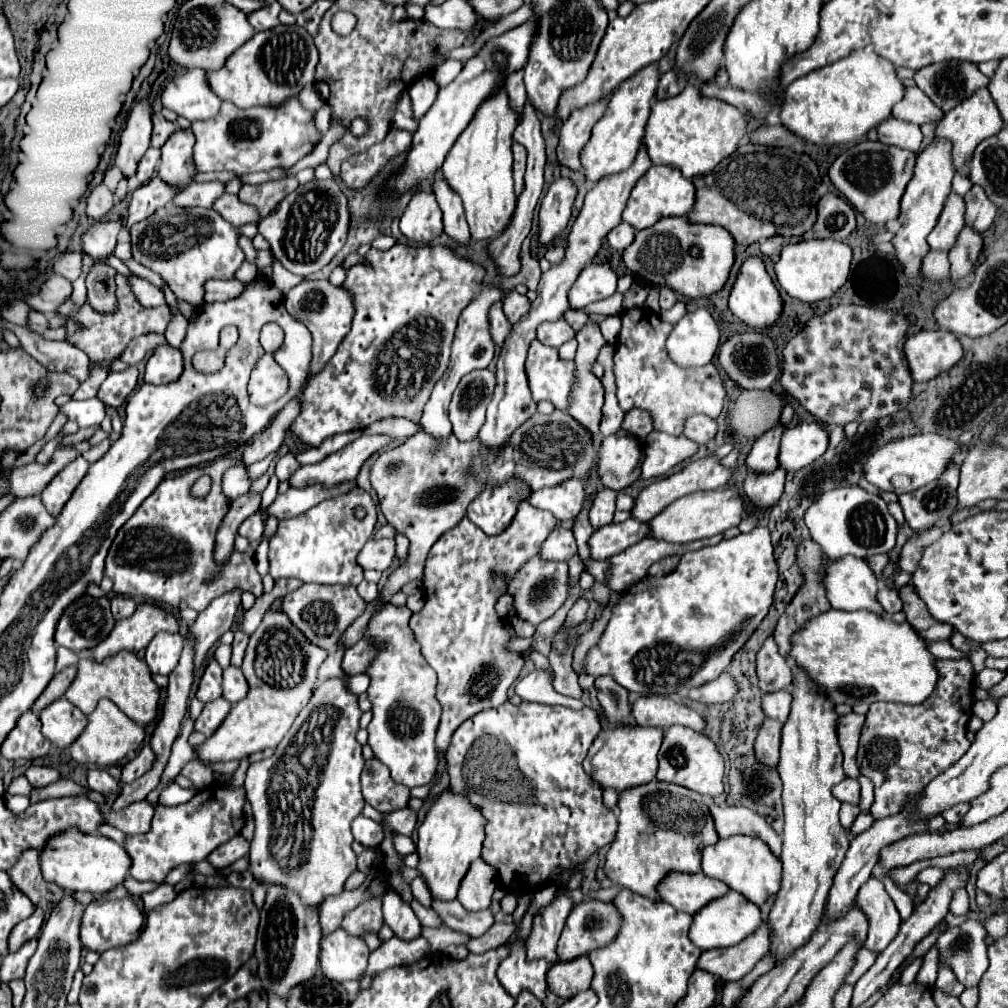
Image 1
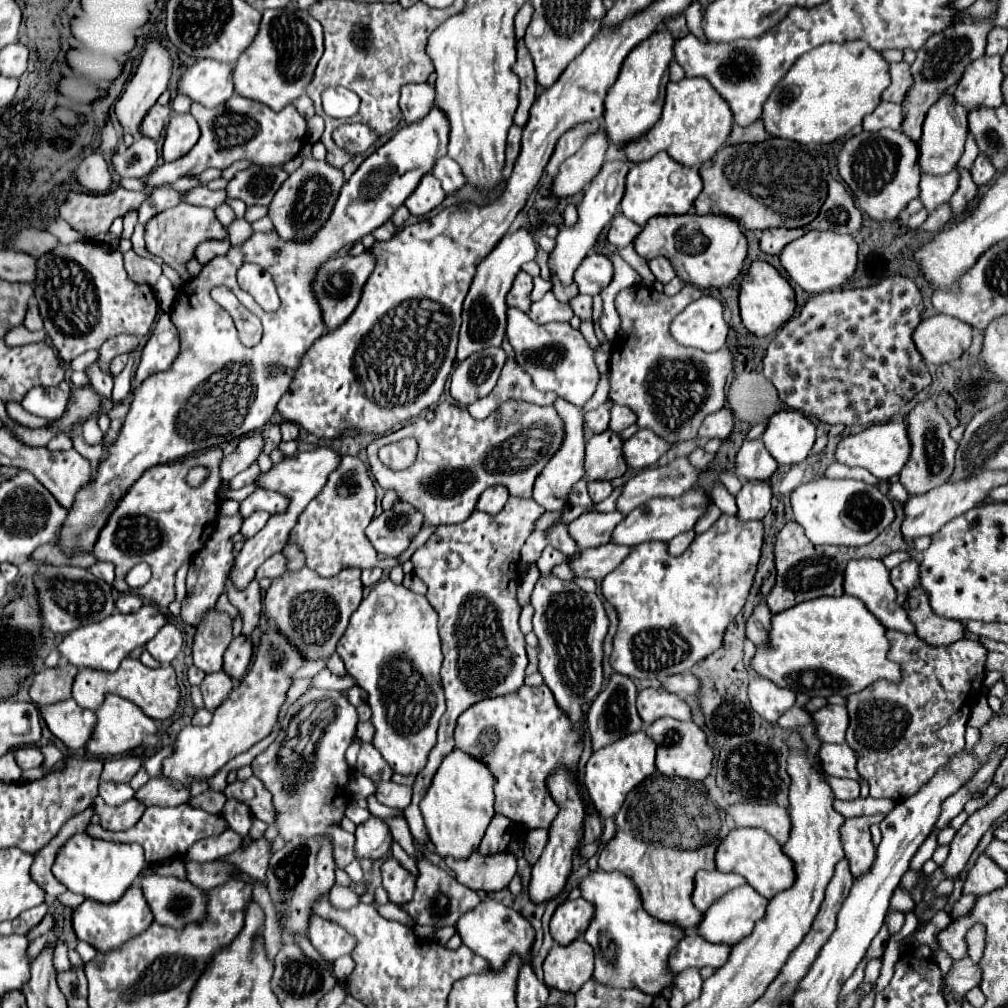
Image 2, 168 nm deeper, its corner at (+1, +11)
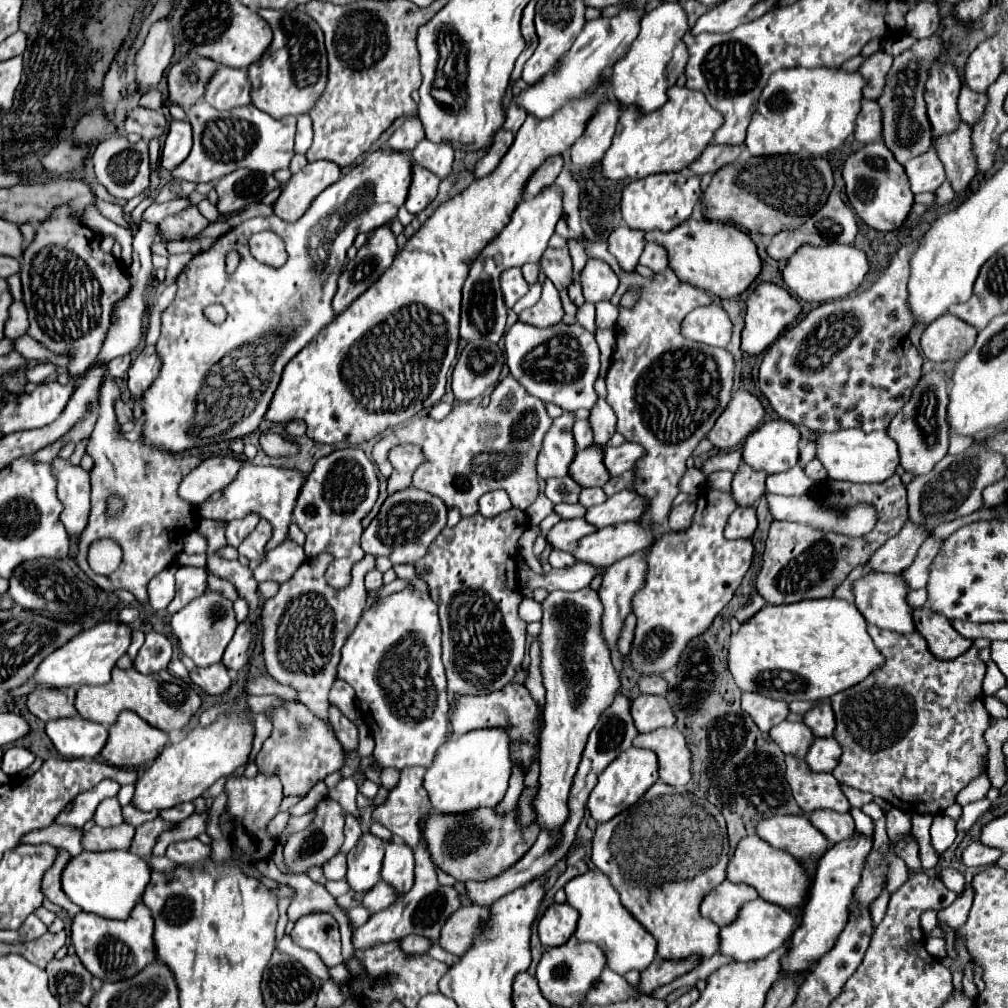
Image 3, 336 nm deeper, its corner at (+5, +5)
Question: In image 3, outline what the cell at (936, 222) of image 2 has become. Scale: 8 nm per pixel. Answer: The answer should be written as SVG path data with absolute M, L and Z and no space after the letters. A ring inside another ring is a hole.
M945 181L945 185L941 185L941 189L935 193L935 203L933 203L933 207L945 207L945 205L949 205L953 199L955 199L955 193L953 193L949 181Z

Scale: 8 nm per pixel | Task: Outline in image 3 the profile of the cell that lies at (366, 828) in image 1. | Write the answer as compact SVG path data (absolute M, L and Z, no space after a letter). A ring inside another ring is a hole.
M363 833L347 855L347 881L355 891L369 891L381 881L381 861L385 843L373 833Z

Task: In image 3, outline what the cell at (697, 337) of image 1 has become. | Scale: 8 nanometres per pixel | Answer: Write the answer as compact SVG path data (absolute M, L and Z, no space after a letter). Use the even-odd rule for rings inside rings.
M705 305L693 309L681 323L681 335L705 343L709 347L727 347L731 339L731 321L721 305Z

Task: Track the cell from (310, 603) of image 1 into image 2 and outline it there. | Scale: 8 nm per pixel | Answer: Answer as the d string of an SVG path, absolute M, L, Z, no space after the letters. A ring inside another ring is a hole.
M303 567L301 571L289 571L273 579L265 595L265 617L273 621L277 631L289 639L305 661L329 661L361 599L361 569L349 567L335 577L321 577L313 569Z

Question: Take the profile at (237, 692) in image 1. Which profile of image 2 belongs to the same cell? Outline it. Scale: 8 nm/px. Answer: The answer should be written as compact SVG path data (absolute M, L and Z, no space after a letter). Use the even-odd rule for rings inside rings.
M247 635L235 637L225 651L225 665L223 665L225 673L229 673L233 681L239 681L245 675L251 657L253 657L253 641Z

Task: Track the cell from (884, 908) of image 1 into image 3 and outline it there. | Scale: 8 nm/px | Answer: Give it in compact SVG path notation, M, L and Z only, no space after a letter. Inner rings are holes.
M815 811L811 815L811 821L829 839L829 847L843 839L851 839L857 833L851 813L839 815L835 811Z

